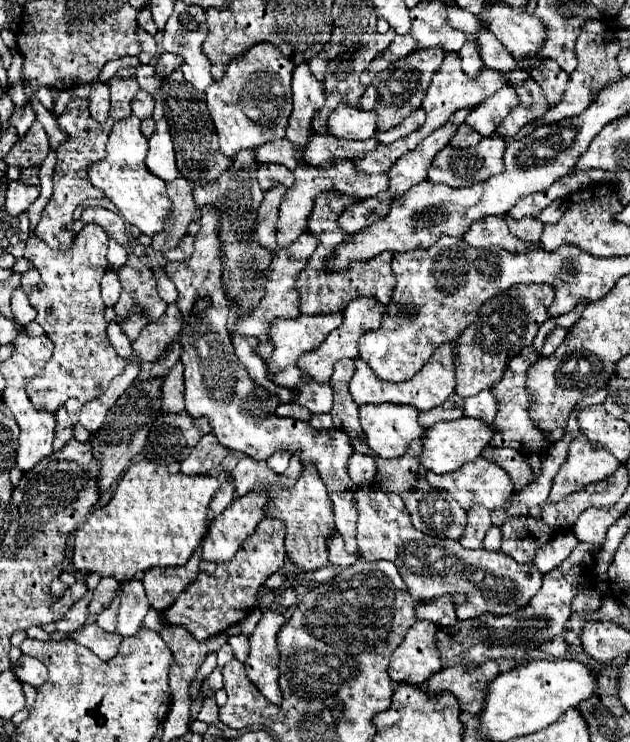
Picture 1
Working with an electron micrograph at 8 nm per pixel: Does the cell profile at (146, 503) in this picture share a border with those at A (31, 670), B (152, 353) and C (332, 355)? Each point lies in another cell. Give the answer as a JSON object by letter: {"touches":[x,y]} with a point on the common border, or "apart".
{"A":"apart","B":"apart","C":"apart"}

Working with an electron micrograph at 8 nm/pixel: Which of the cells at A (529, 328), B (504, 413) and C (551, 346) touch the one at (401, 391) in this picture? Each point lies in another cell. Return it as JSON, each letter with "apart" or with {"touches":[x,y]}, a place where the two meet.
{"A":{"touches":[455,365]},"B":"apart","C":"apart"}

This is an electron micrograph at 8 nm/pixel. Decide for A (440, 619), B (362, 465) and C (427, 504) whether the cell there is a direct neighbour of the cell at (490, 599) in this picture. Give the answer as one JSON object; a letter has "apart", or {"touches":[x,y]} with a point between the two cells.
{"A":{"touches":[455,602]},"B":{"touches":[366,487]},"C":{"touches":[423,532]}}

